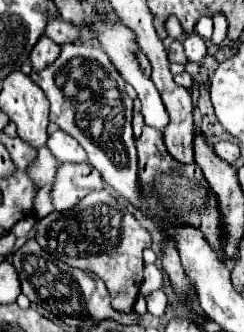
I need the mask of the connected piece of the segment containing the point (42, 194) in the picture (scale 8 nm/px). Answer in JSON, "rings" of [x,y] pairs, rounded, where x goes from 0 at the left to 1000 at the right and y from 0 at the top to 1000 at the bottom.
{"rings":[[[184,560],[184,572],[160,572],[143,602],[135,602],[135,651],[176,657],[209,633],[217,633],[217,620],[201,614],[201,560]]]}

